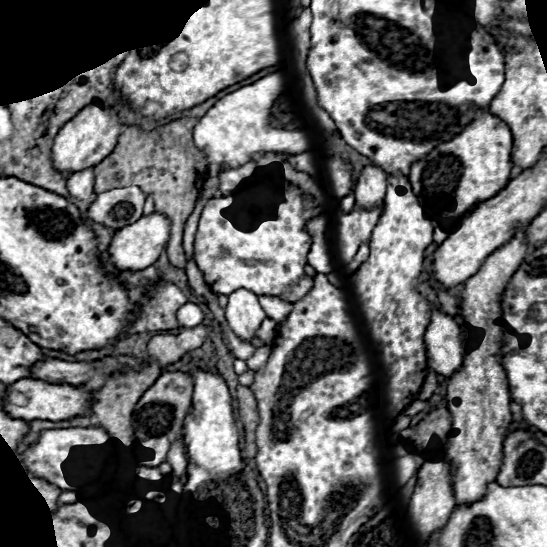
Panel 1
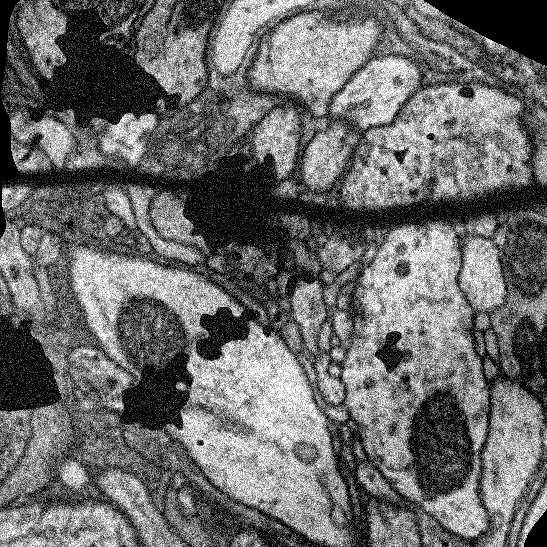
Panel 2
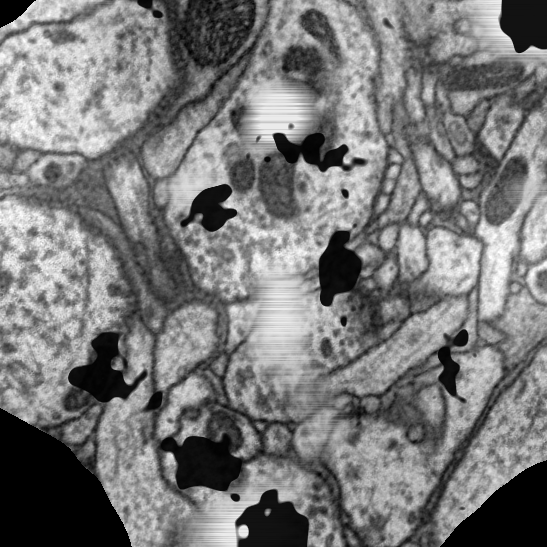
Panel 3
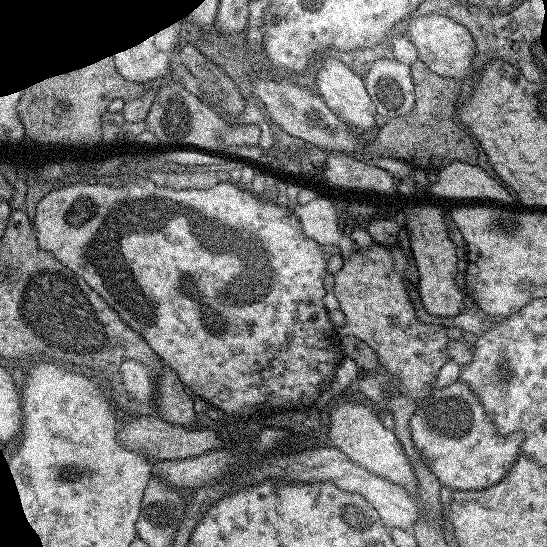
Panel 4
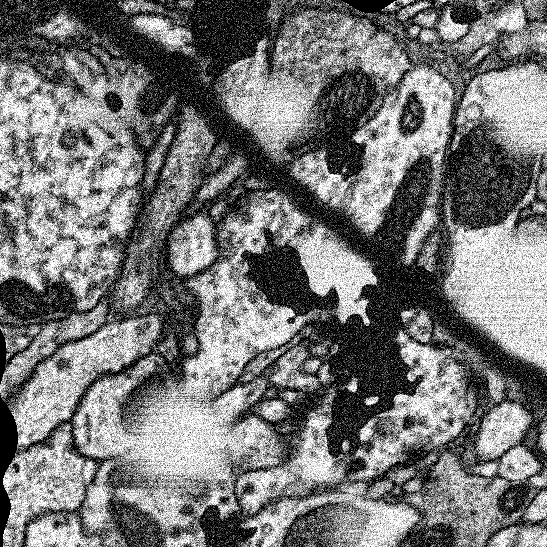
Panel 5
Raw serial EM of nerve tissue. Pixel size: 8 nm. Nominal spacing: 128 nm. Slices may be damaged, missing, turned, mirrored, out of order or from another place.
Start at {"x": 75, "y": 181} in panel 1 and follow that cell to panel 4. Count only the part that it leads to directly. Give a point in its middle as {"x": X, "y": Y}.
{"x": 404, "y": 50}

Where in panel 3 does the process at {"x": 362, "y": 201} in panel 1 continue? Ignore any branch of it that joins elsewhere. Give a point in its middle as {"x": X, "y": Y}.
{"x": 276, "y": 439}

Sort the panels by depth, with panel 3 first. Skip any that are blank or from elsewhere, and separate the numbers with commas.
3, 4, 1, 5, 2

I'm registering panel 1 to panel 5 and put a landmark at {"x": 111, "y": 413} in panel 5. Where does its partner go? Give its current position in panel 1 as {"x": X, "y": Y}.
{"x": 484, "y": 170}

